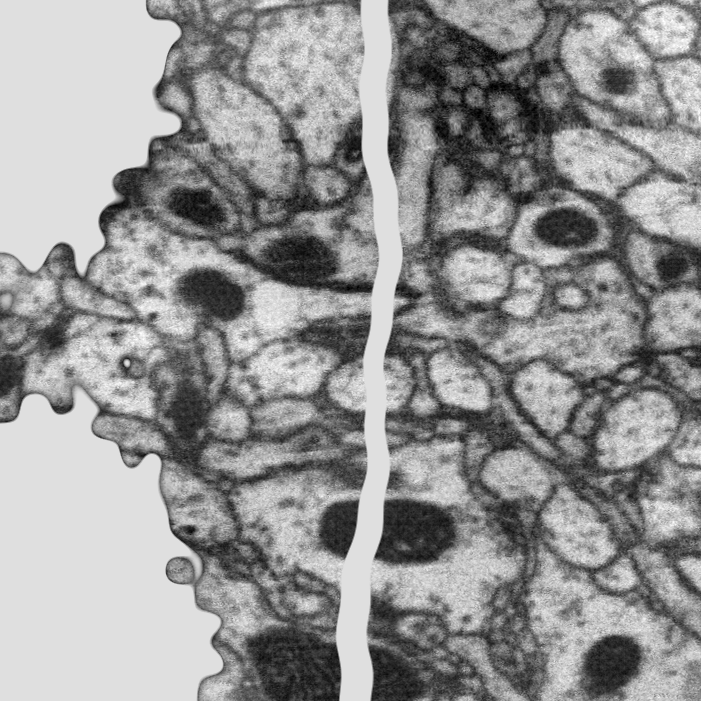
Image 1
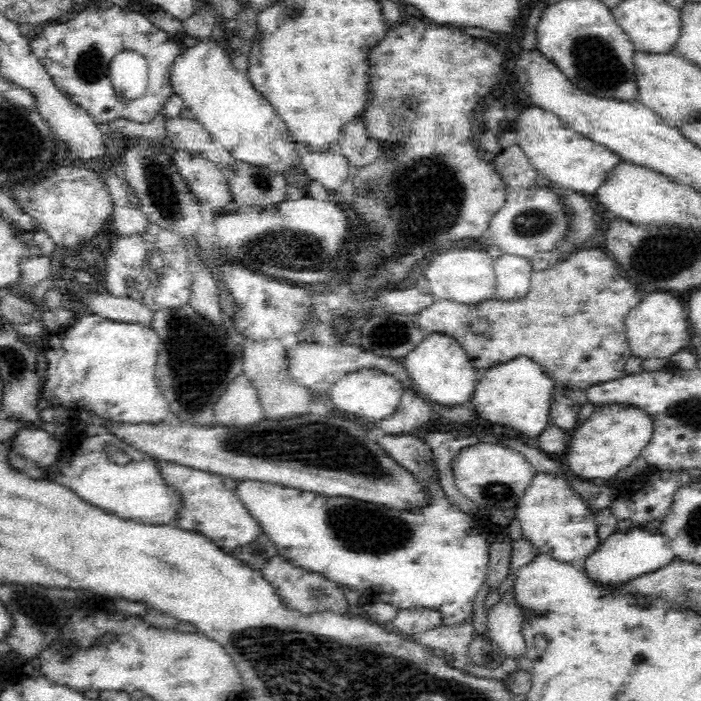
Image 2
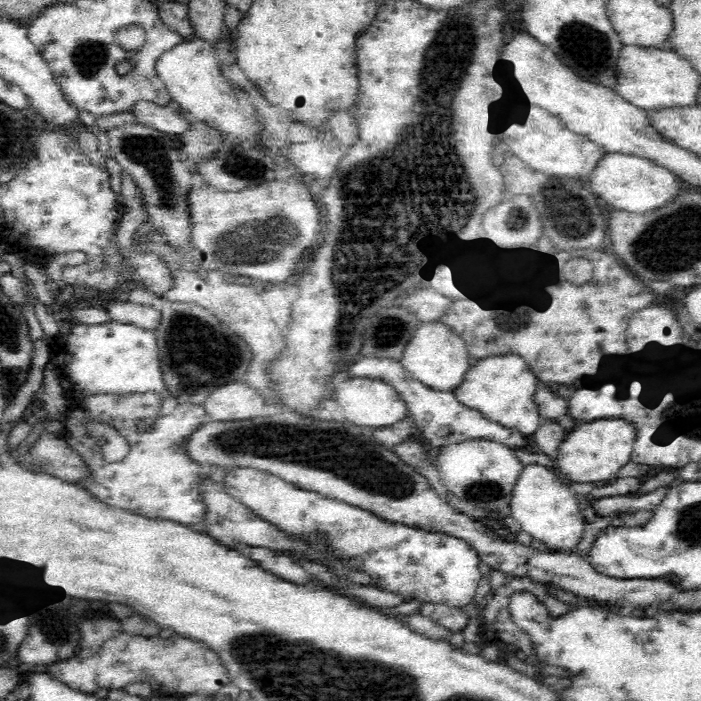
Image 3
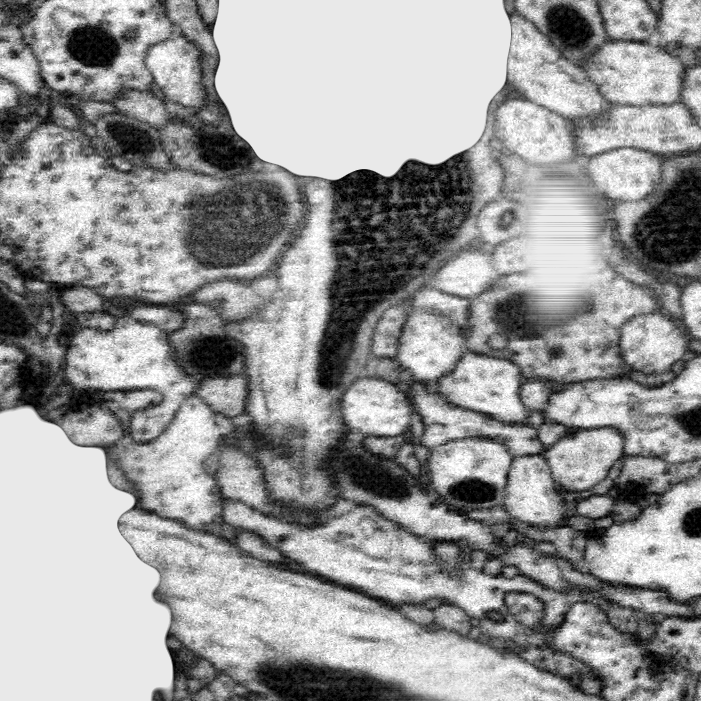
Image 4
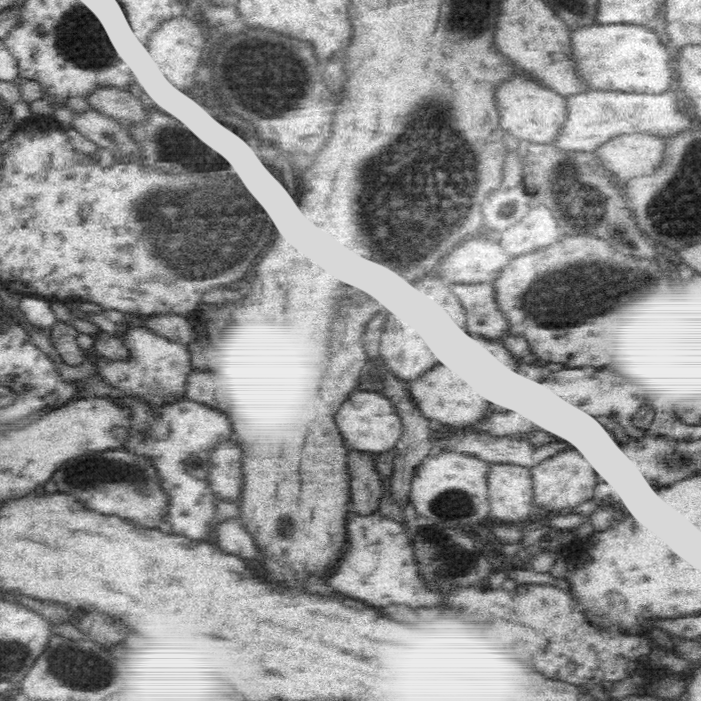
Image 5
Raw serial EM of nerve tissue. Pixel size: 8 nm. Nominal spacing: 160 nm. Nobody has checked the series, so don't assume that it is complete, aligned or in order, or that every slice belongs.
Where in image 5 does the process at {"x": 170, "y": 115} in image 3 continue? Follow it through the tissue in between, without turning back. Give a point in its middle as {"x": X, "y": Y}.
{"x": 120, "y": 104}

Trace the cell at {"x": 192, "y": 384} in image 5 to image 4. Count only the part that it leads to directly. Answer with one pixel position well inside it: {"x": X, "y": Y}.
{"x": 227, "y": 395}

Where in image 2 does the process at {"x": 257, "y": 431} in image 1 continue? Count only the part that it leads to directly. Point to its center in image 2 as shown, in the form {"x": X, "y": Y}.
{"x": 266, "y": 362}

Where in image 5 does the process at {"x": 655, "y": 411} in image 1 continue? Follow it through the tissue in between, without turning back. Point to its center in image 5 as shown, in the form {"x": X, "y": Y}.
{"x": 565, "y": 482}

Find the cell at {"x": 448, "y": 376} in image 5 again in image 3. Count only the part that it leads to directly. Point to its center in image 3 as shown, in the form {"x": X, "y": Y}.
{"x": 501, "y": 388}

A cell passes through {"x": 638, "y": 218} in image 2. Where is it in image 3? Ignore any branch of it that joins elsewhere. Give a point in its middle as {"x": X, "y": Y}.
{"x": 631, "y": 183}

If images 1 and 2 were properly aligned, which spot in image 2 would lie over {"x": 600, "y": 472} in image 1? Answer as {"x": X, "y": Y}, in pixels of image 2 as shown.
{"x": 589, "y": 472}

